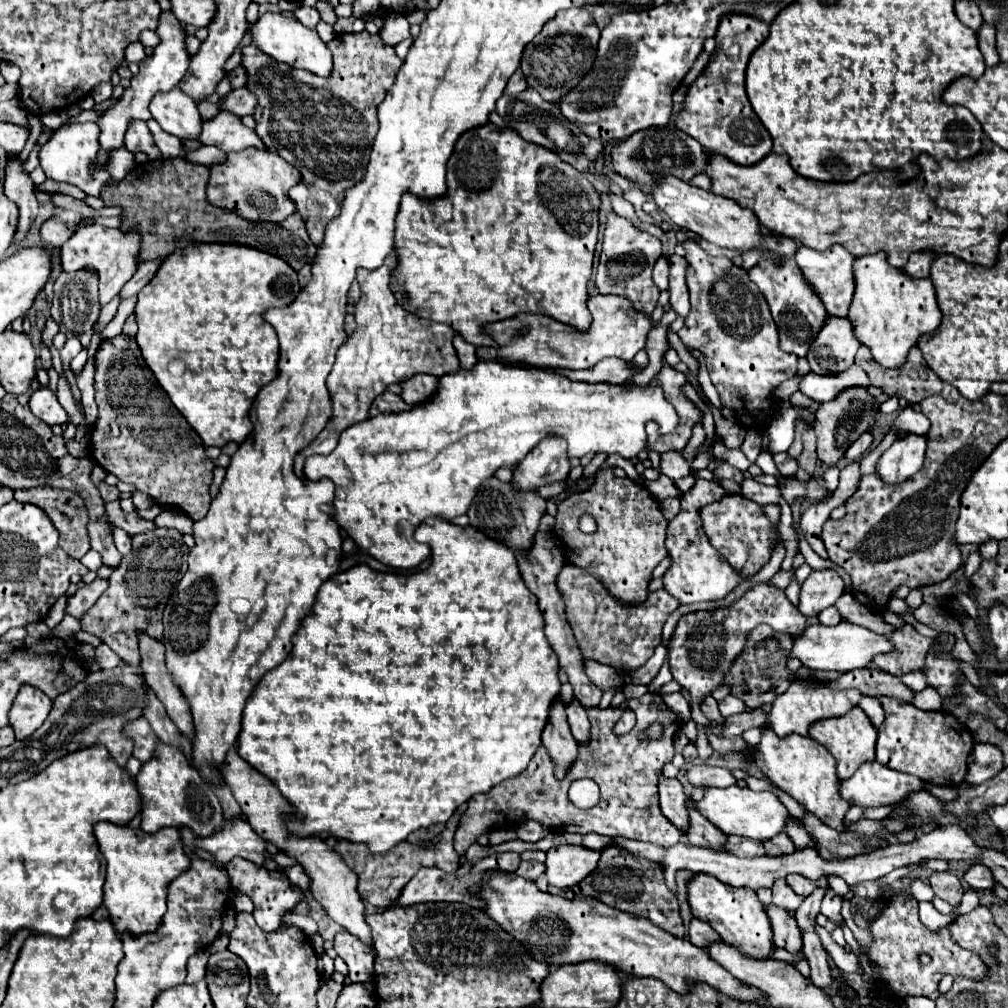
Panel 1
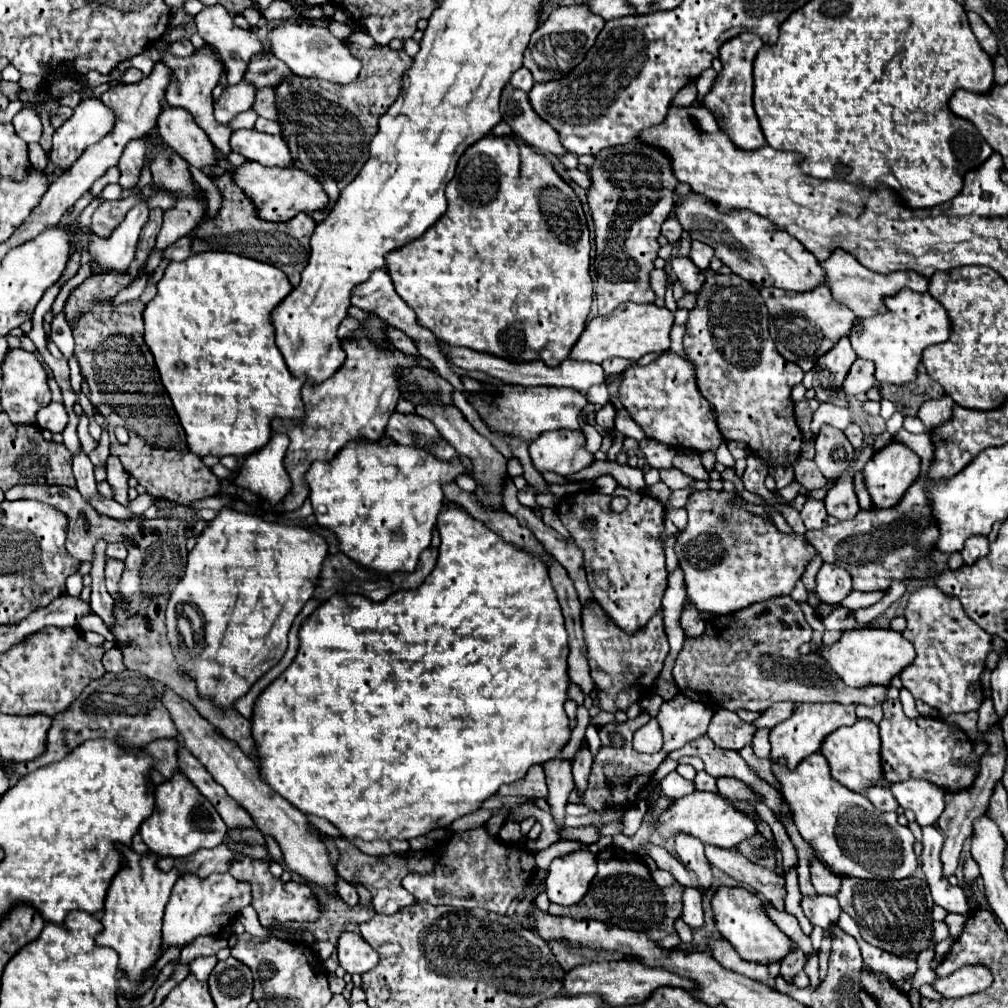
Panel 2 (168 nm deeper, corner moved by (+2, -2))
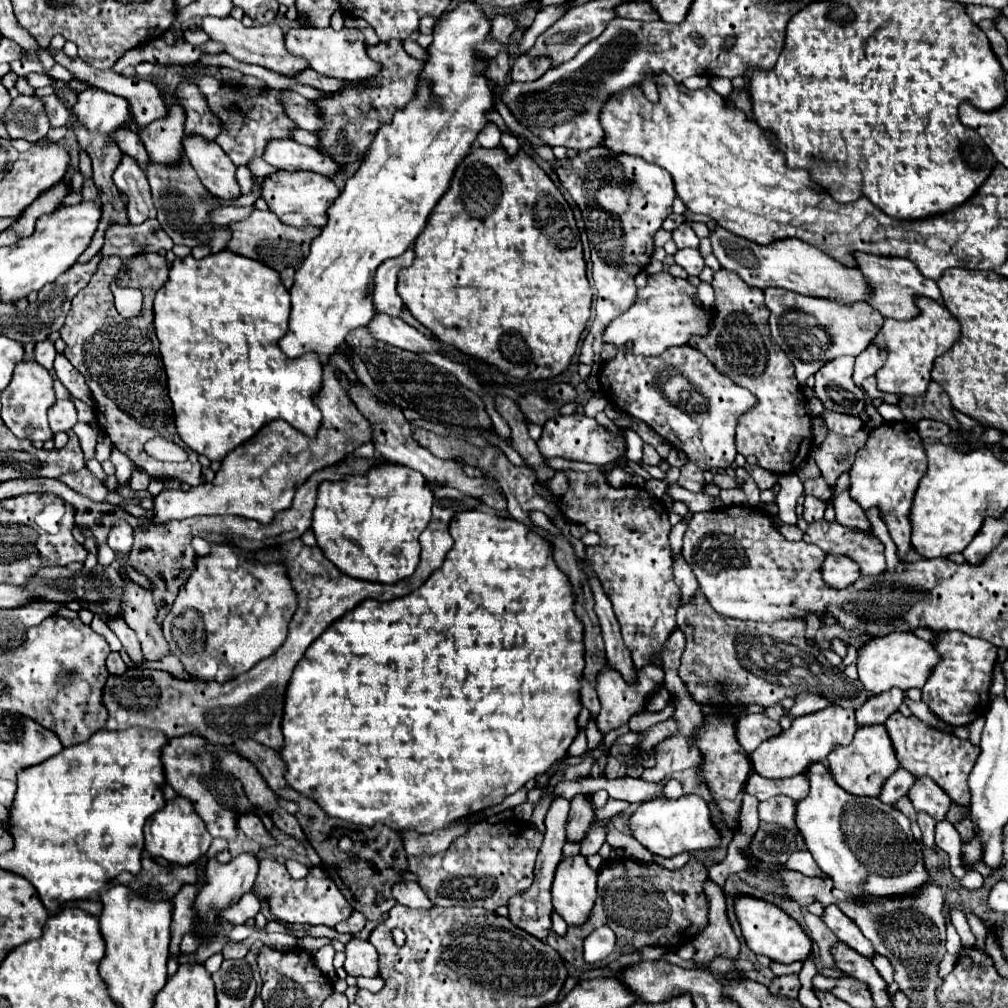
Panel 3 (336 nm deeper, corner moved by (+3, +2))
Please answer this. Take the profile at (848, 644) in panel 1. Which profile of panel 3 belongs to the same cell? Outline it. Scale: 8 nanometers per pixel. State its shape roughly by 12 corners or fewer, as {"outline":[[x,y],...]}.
{"outline":[[912,632],[858,648],[868,692],[922,688],[940,656]]}

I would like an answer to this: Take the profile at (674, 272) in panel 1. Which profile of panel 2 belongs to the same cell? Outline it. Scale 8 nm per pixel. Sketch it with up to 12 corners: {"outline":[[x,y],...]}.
{"outline":[[673,256],[671,270],[685,292],[697,292],[703,270],[685,256]]}

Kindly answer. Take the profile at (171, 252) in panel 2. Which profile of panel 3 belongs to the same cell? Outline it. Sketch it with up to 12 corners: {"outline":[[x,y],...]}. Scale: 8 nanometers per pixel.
{"outline":[[216,208],[210,212],[216,224],[246,218],[250,208]]}

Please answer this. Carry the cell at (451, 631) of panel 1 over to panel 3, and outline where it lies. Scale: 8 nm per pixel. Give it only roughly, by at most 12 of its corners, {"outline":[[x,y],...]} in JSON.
{"outline":[[478,510],[286,686],[288,786],[430,834],[578,732],[550,544]]}

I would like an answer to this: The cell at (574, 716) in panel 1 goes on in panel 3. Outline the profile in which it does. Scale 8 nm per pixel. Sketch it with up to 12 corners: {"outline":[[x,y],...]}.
{"outline":[[576,794],[566,824],[568,840],[578,842],[592,822],[586,794]]}

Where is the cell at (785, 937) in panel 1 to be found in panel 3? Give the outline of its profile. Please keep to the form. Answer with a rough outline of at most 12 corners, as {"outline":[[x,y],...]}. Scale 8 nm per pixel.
{"outline":[[796,974],[776,976],[770,984],[774,994],[796,998],[800,980]]}

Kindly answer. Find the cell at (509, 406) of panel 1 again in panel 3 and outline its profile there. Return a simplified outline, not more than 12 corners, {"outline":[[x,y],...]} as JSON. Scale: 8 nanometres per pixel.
{"outline":[[378,462],[318,486],[312,530],[348,576],[414,574],[432,490]]}

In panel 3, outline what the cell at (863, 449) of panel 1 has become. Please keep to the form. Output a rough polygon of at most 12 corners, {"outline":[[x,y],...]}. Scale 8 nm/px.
{"outline":[[824,412],[828,430],[854,436],[862,430],[858,416]]}

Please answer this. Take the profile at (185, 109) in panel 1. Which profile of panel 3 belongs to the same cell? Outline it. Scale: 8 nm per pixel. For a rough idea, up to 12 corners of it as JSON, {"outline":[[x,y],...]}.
{"outline":[[184,136],[186,158],[210,194],[240,196],[236,166],[214,140]]}

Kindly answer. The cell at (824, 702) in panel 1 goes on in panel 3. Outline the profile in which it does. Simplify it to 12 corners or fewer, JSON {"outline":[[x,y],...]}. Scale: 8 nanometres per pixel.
{"outline":[[852,708],[798,716],[750,760],[766,778],[798,776],[850,744]]}

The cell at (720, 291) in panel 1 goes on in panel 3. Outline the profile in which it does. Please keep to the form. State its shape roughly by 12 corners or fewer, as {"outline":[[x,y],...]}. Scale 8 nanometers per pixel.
{"outline":[[714,274],[714,324],[690,346],[758,400],[738,452],[794,472],[806,398],[770,340],[764,292]]}

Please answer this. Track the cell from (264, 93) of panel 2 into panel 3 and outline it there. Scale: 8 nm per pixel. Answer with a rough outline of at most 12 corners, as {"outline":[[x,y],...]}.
{"outline":[[286,92],[286,114],[308,132],[322,120],[314,102]]}

